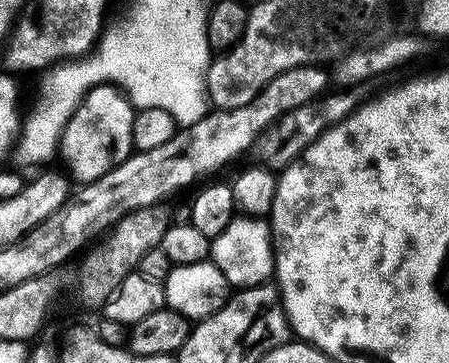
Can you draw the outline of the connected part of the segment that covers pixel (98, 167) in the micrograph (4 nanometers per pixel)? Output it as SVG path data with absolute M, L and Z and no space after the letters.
M95 87L84 95L79 107L63 126L57 148L58 158L67 166L66 174L79 183L95 183L106 180L115 166L126 164L133 154L133 117L136 108L118 87Z

